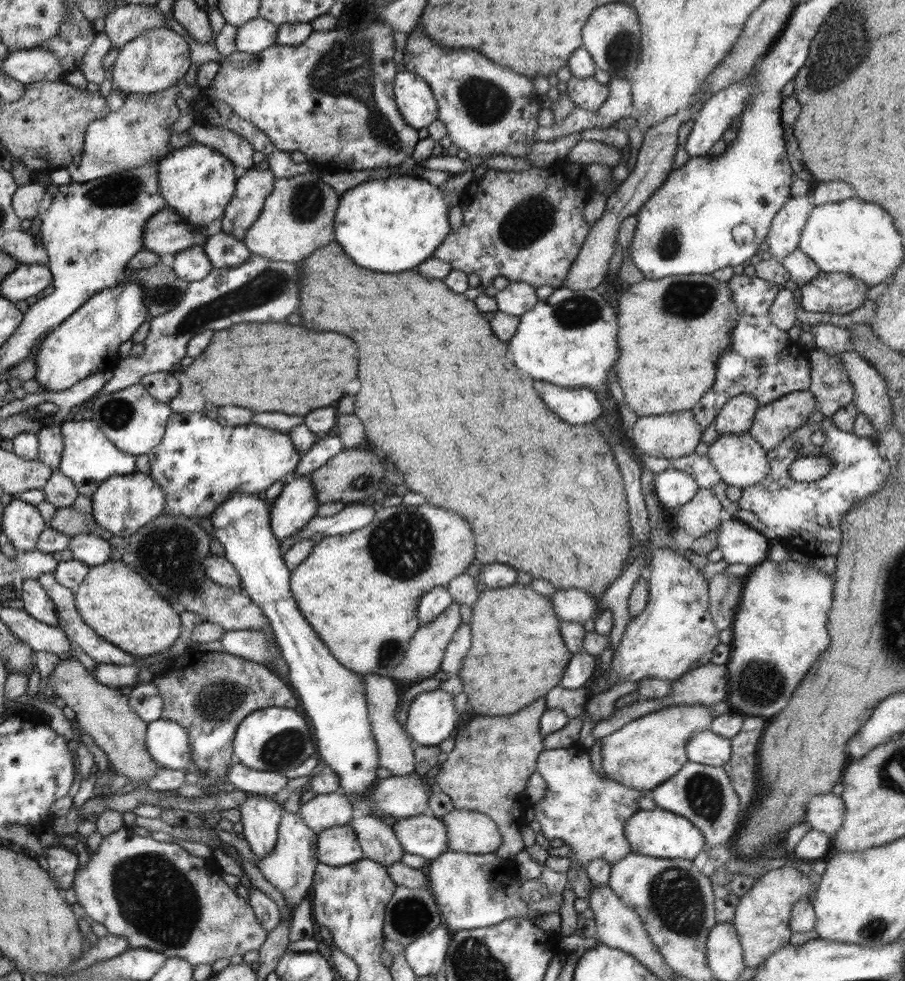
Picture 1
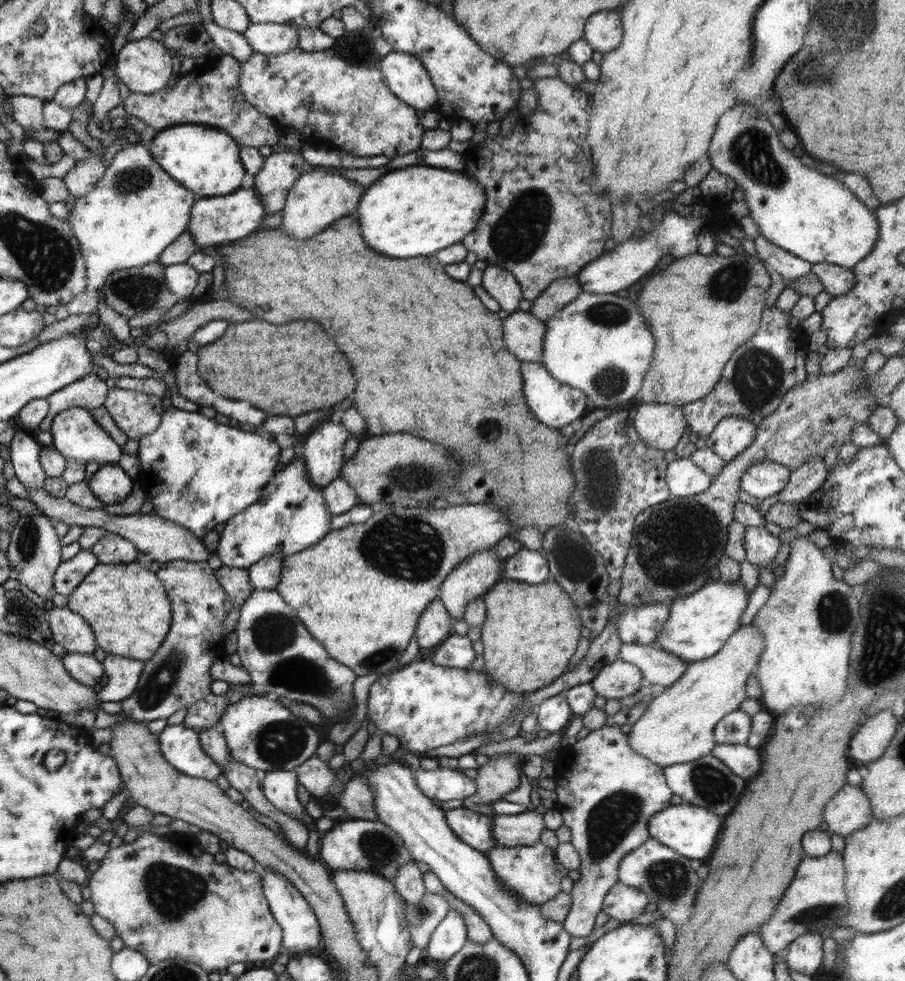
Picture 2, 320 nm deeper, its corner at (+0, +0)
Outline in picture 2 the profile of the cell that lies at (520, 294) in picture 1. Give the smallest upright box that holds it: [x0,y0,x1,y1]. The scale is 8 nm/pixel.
[481,265,523,314]

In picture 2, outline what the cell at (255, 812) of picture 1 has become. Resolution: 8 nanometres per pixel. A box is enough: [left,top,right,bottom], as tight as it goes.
[258,867,321,957]

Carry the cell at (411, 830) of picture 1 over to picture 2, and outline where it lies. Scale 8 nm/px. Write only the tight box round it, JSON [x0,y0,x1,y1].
[445,806,498,853]

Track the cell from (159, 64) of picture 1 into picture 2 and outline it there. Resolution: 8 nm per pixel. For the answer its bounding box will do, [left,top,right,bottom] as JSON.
[115,37,174,95]

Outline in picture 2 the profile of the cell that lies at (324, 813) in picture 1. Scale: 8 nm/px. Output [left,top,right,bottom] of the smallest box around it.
[338,776,377,820]

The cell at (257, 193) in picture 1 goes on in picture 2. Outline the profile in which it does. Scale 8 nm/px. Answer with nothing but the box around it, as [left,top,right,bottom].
[254,151,304,214]

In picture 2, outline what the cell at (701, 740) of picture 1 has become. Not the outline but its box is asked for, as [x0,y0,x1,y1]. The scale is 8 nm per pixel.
[712,744,761,780]

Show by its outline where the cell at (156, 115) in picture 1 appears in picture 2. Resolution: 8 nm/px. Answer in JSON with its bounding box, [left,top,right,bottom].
[57,130,106,199]

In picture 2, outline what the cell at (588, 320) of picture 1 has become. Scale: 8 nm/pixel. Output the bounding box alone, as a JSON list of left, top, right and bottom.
[542,291,654,411]

